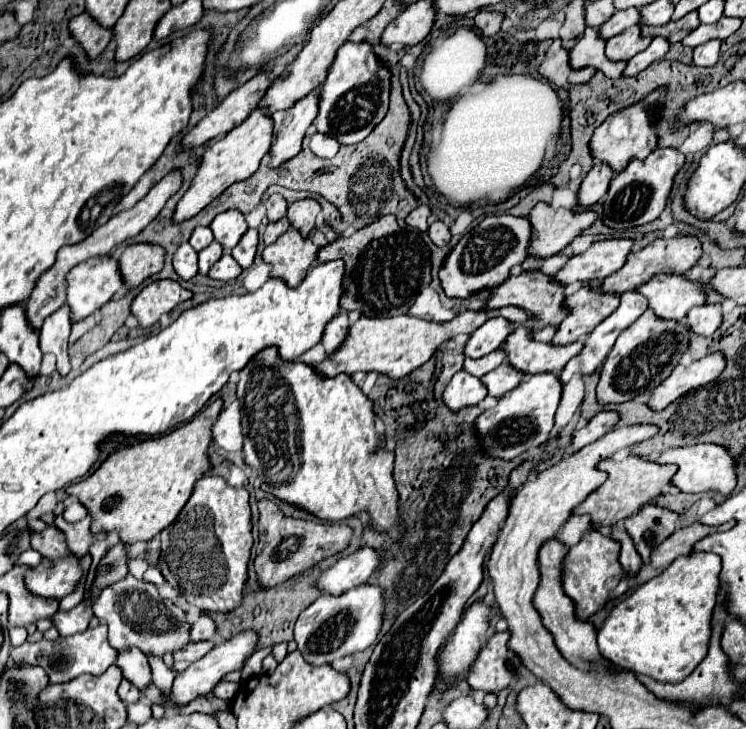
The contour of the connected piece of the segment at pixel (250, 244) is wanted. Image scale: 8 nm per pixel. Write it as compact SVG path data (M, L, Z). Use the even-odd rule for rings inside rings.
M249 228L245 236L241 238L241 242L233 248L233 258L237 260L241 268L249 268L253 264L255 254L257 254L257 244L259 244L257 228Z

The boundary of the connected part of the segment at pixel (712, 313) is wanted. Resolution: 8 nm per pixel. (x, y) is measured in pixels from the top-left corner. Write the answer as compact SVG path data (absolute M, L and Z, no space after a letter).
M703 304L687 312L687 324L695 334L709 336L721 326L721 322L723 322L721 304Z

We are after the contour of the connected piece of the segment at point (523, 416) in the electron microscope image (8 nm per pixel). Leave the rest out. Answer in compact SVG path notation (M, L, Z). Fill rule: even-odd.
M543 372L543 374L533 374L525 378L515 390L505 394L497 406L485 410L479 420L477 420L477 432L481 432L485 450L503 458L511 460L521 452L533 450L541 446L555 424L555 412L561 400L563 384L557 374L553 372Z

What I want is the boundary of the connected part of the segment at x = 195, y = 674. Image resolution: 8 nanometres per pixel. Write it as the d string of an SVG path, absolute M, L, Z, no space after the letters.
M243 630L243 632L235 634L231 640L225 640L223 644L215 646L209 654L205 654L201 660L193 662L185 672L181 672L181 674L175 676L171 700L173 700L175 704L187 704L189 700L195 700L195 698L201 696L201 694L211 692L211 690L215 688L215 684L219 684L225 674L243 668L245 660L255 652L257 640L259 640L259 634L257 634L257 632L253 632L253 630Z

